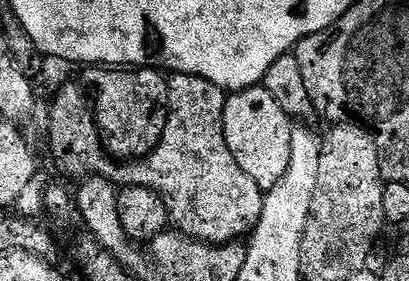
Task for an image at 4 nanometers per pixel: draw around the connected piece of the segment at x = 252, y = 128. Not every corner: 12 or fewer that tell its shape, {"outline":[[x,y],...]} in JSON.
{"outline":[[260,84],[226,99],[224,136],[263,192],[292,160],[295,123]]}

